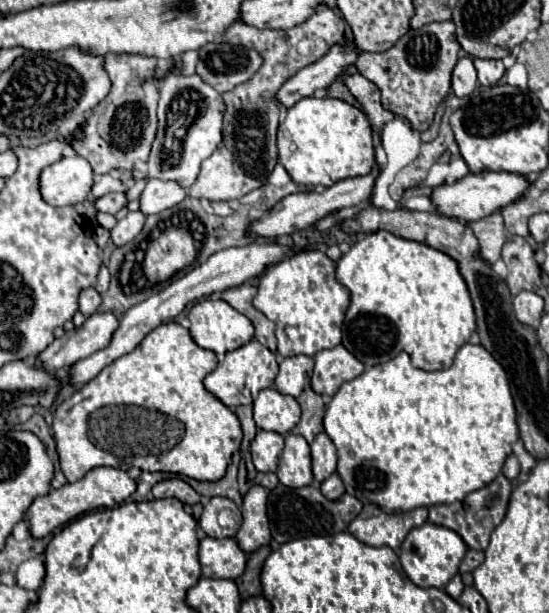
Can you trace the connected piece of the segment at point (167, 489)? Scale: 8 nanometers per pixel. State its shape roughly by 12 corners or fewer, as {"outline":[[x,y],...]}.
{"outline":[[181,479],[159,481],[153,489],[155,499],[177,497],[181,503],[199,503],[193,491]]}

